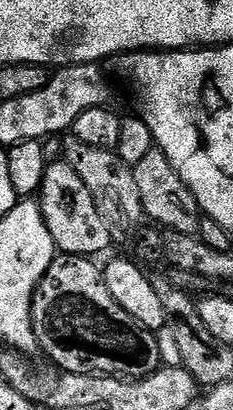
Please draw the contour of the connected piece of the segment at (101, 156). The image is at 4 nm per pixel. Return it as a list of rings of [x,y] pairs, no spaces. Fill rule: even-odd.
[[[67,135],[61,141],[61,157],[73,167],[73,171],[77,171],[77,175],[81,175],[85,187],[89,187],[103,225],[109,227],[112,242],[119,243],[131,236],[134,238],[144,228],[145,214],[135,170],[123,162],[116,150],[89,147],[89,143],[81,143],[81,139]]]

